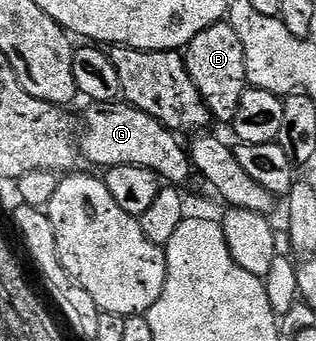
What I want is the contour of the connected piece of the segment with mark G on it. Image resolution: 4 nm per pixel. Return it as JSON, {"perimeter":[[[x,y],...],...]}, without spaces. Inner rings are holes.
{"perimeter":[[[117,103],[112,107],[97,107],[89,117],[89,134],[85,142],[80,142],[79,149],[85,152],[85,157],[93,165],[130,165],[143,167],[156,173],[162,182],[173,187],[184,186],[184,181],[191,174],[191,157],[180,145],[178,134],[165,129],[158,119],[147,115],[135,106]]]}

